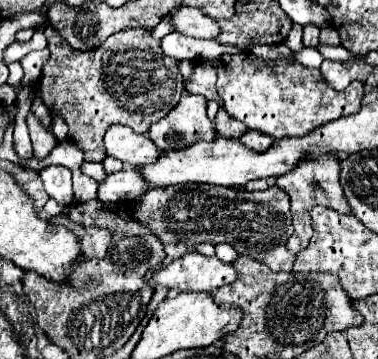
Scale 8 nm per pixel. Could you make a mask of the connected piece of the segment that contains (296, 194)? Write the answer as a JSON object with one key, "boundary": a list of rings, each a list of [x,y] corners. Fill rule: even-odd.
{"boundary":[[[325,154],[325,156],[319,156],[317,160],[301,162],[291,172],[277,178],[277,186],[283,188],[291,198],[291,214],[293,214],[293,228],[295,228],[295,234],[287,242],[287,248],[291,252],[297,254],[309,244],[309,238],[311,238],[311,232],[313,232],[313,226],[311,226],[311,208],[313,206],[323,204],[327,208],[337,210],[339,214],[351,214],[351,208],[349,208],[349,204],[343,196],[343,188],[339,184],[339,172],[341,172],[341,166],[339,166],[337,156]]]}

